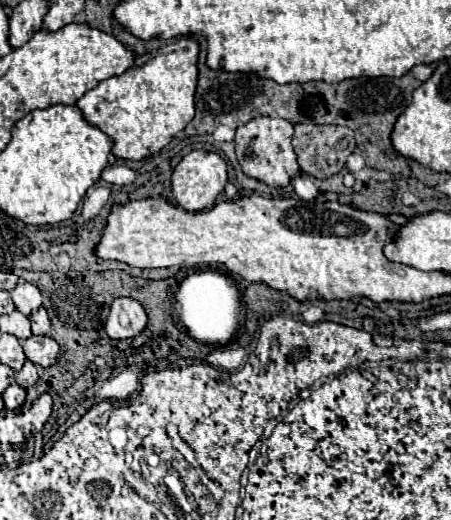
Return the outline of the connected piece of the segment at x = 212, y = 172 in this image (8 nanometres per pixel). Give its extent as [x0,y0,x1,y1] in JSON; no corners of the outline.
[172,149,228,211]

